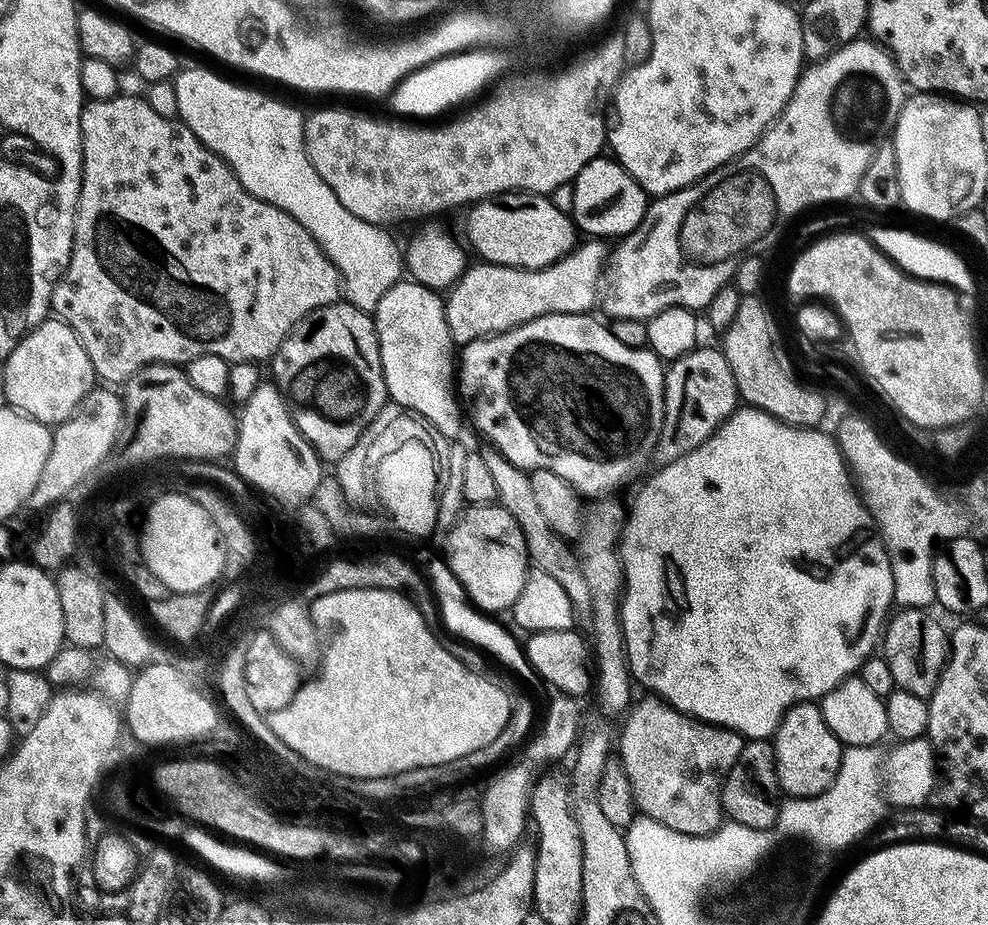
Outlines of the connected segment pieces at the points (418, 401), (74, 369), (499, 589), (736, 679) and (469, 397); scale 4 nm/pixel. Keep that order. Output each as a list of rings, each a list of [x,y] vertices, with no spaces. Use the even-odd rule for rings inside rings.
[[[402,278],[380,298],[372,321],[389,399],[424,419],[439,437],[459,439],[464,418],[454,387],[456,345],[447,329],[443,297]]]
[[[45,318],[27,329],[3,364],[5,401],[16,411],[49,426],[70,419],[98,380],[74,326],[59,318]]]
[[[502,506],[469,507],[447,533],[446,540],[446,559],[468,593],[468,599],[481,612],[507,613],[515,605],[530,571],[528,542],[514,514]]]
[[[737,407],[729,416],[725,417],[722,423],[717,425],[712,436],[706,438],[700,446],[692,452],[687,452],[682,458],[663,465],[649,478],[648,485],[636,496],[636,505],[630,508],[627,513],[624,534],[620,541],[620,557],[624,560],[624,591],[620,602],[620,625],[624,631],[624,645],[628,651],[628,669],[632,671],[633,681],[639,687],[641,684],[642,687],[649,688],[652,691],[649,693],[665,700],[670,707],[677,708],[679,712],[684,712],[693,720],[702,720],[705,724],[716,724],[719,728],[729,728],[739,732],[748,740],[769,739],[775,733],[781,718],[793,704],[804,701],[819,701],[821,696],[826,695],[830,690],[834,690],[834,686],[838,686],[849,676],[859,673],[860,663],[866,657],[873,655],[875,648],[872,647],[875,644],[877,647],[878,641],[881,639],[882,629],[885,627],[886,617],[889,615],[888,607],[893,607],[894,604],[894,578],[892,577],[891,560],[888,557],[888,547],[881,536],[876,521],[874,521],[865,501],[862,499],[853,477],[850,475],[850,468],[835,439],[829,433],[827,436],[826,433],[820,431],[824,430],[819,427],[799,428],[793,424],[787,424],[757,408]]]
[[[573,306],[557,312],[548,312],[544,316],[535,316],[463,345],[458,352],[458,396],[467,419],[472,419],[473,426],[488,439],[485,441],[501,452],[511,464],[525,470],[545,468],[553,471],[558,477],[572,484],[581,497],[608,498],[616,494],[623,484],[630,483],[644,467],[649,467],[654,444],[650,436],[648,440],[648,411],[651,410],[652,404],[659,405],[663,401],[665,365],[647,346],[635,348],[610,338],[607,327],[601,321],[588,315],[587,311],[580,309],[579,312],[578,308]]]

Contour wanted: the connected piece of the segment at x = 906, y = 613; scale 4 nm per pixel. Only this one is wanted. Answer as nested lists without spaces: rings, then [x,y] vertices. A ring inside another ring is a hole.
[[[901,607],[896,617],[887,621],[886,631],[882,636],[882,655],[890,662],[890,670],[894,674],[894,682],[901,692],[929,697],[934,690],[936,680],[944,664],[948,661],[950,636],[944,628],[931,616],[931,611],[923,608]]]

